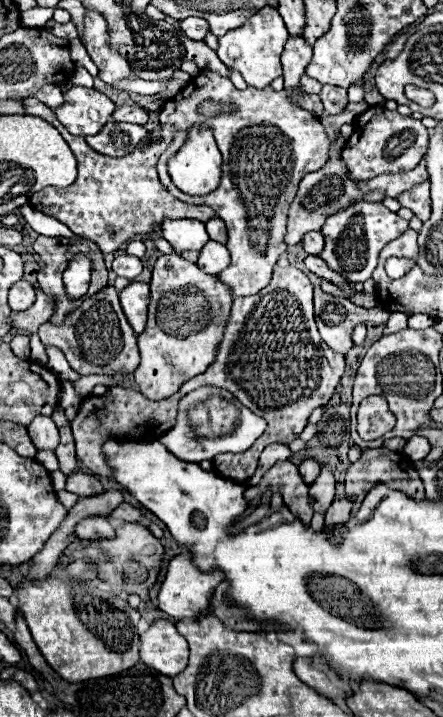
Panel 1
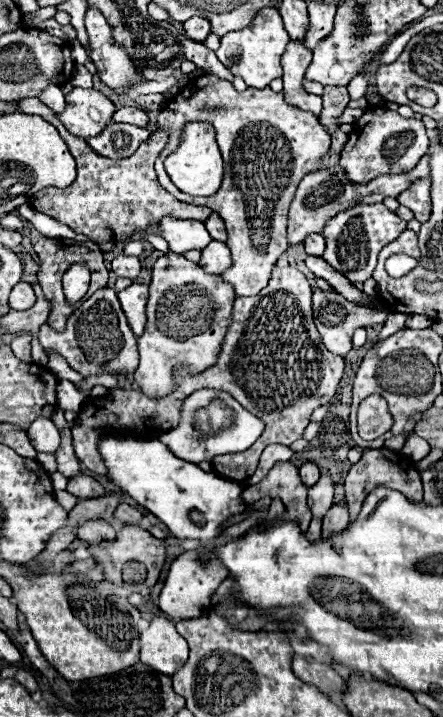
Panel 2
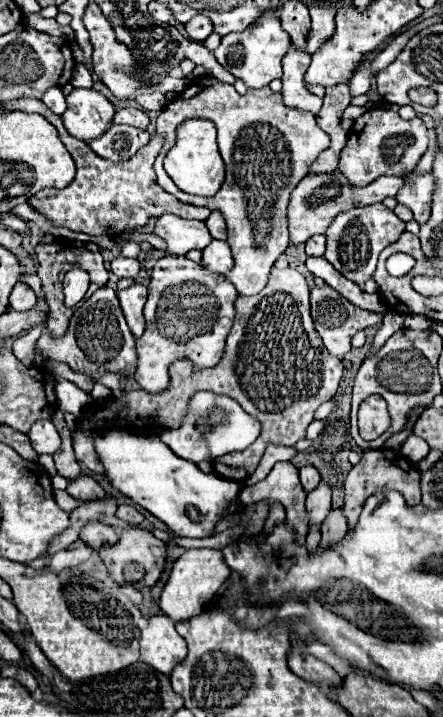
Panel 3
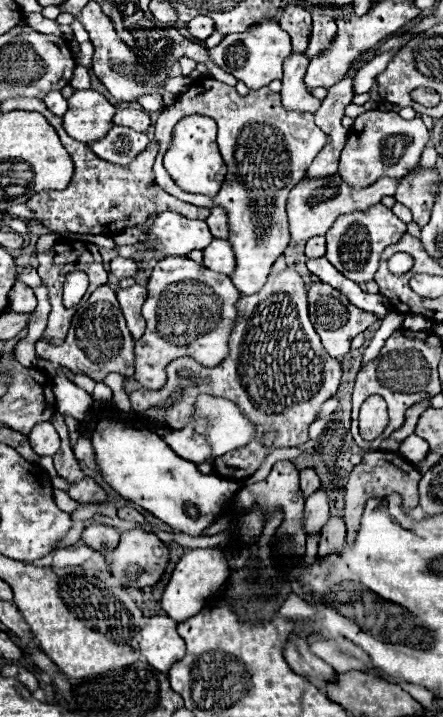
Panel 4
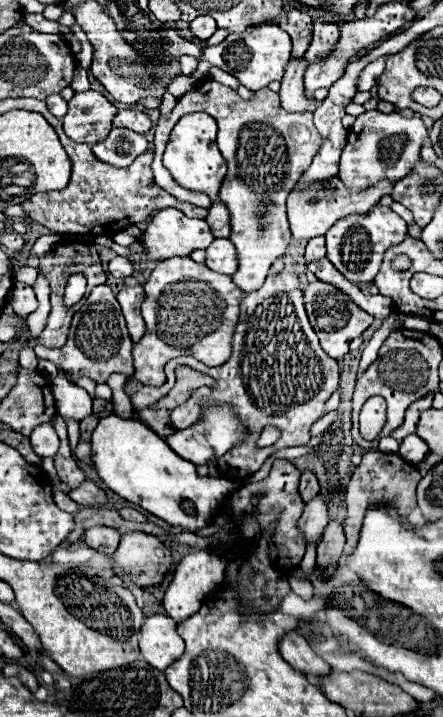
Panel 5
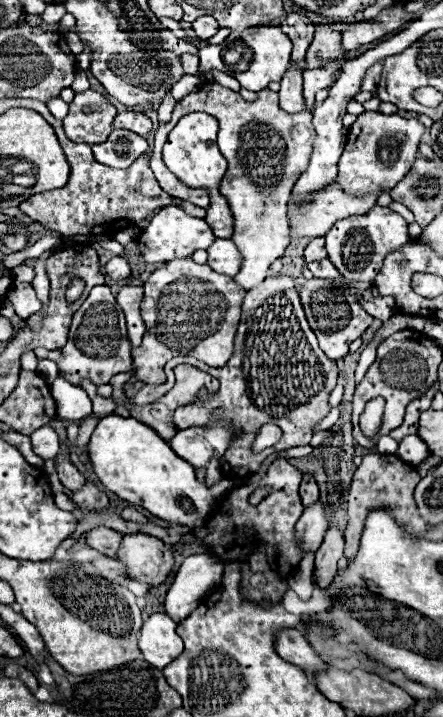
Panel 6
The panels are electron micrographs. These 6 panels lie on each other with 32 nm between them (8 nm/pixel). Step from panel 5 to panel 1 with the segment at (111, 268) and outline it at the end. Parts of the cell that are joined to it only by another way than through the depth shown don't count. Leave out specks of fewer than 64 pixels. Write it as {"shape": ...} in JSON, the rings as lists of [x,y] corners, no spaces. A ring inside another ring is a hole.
{"shape":[[[122,254],[122,256],[116,256],[114,262],[112,262],[112,270],[122,276],[122,278],[130,278],[134,280],[140,272],[142,272],[142,260],[136,258],[136,256],[128,256],[128,254]]]}

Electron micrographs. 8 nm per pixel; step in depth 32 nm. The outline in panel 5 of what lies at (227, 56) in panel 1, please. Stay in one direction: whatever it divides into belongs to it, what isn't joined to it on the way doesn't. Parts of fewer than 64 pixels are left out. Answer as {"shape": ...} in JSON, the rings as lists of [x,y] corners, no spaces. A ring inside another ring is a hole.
{"shape":[[[276,24],[250,26],[250,28],[246,28],[240,34],[232,32],[218,46],[206,46],[204,52],[202,52],[202,58],[200,58],[197,69],[192,73],[192,76],[201,80],[207,76],[203,74],[207,74],[212,66],[216,66],[216,68],[236,76],[240,80],[240,84],[246,86],[248,90],[256,92],[256,90],[268,86],[274,80],[282,80],[284,68],[286,68],[286,64],[290,60],[290,50],[292,50],[290,36],[284,30],[280,30],[280,26],[276,26]]]}

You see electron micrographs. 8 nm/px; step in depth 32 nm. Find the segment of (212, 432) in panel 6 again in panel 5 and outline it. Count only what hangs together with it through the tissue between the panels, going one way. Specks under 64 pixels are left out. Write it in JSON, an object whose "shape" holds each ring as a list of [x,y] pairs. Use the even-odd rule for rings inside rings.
{"shape":[[[216,404],[216,406],[204,406],[206,410],[206,418],[200,424],[192,424],[190,428],[184,430],[176,430],[172,436],[168,436],[168,444],[170,448],[184,460],[192,462],[194,466],[208,466],[208,476],[212,478],[220,478],[220,472],[216,468],[218,458],[228,452],[234,444],[238,444],[240,440],[244,440],[248,436],[246,426],[240,424],[240,420],[230,412],[228,406],[224,404]]]}

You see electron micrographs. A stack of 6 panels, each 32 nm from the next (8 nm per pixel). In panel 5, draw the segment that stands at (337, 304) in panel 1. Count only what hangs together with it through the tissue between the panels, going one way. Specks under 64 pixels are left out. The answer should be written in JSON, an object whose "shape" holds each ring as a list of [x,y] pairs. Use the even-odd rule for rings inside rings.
{"shape":[[[312,280],[312,282],[306,284],[304,304],[306,304],[306,314],[310,318],[310,324],[320,338],[320,346],[334,360],[348,354],[348,344],[354,338],[362,336],[362,332],[374,322],[374,316],[370,316],[358,304],[354,304],[350,300],[350,296],[344,296],[336,286],[328,284],[328,282],[322,282],[322,280]]]}

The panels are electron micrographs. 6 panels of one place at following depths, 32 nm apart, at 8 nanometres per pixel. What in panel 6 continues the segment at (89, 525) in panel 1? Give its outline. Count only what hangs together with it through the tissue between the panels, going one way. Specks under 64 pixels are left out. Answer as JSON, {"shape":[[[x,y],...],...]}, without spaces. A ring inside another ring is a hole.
{"shape":[[[98,526],[98,528],[92,528],[90,532],[86,532],[86,542],[102,552],[104,556],[110,556],[114,558],[116,552],[120,550],[120,542],[122,542],[122,534],[112,530],[112,528],[106,528],[106,526]]]}

